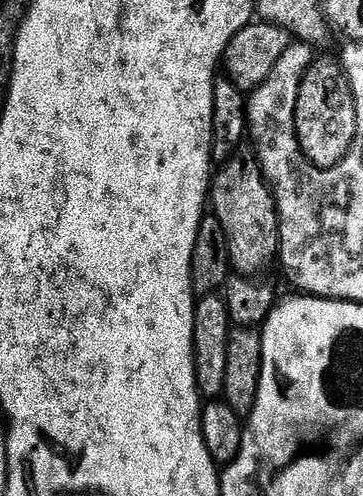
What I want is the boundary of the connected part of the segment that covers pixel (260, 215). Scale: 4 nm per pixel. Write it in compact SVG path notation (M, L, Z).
M253 149L239 150L213 171L208 202L224 227L224 236L228 236L231 267L247 276L261 275L278 252L278 209Z

